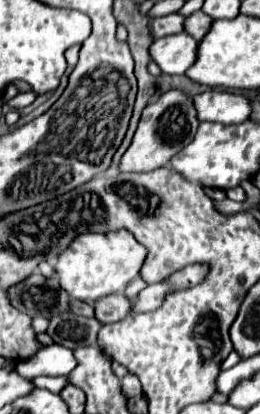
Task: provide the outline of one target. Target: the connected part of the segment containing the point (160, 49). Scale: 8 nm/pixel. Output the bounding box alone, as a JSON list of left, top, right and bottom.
[149,33,197,75]

